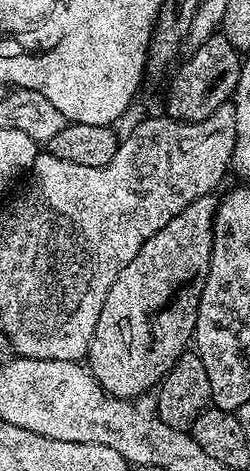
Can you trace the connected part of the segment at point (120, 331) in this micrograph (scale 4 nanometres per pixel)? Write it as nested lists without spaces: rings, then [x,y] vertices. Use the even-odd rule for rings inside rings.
[[[212,194],[195,198],[189,206],[182,208],[182,212],[178,212],[178,216],[174,216],[168,221],[166,228],[158,228],[158,232],[154,232],[154,236],[150,236],[150,240],[146,240],[142,244],[142,248],[138,248],[138,256],[134,256],[134,260],[130,260],[130,264],[126,264],[126,268],[122,268],[122,272],[118,272],[118,280],[114,280],[114,284],[110,284],[110,292],[106,292],[106,300],[102,300],[102,312],[98,312],[98,324],[94,324],[94,336],[90,340],[90,348],[86,359],[87,369],[91,371],[92,377],[96,379],[96,383],[103,388],[105,393],[112,394],[113,397],[123,400],[139,399],[139,394],[146,393],[148,389],[151,391],[159,383],[160,379],[166,377],[170,372],[170,368],[176,363],[177,358],[189,349],[196,332],[198,300],[200,299],[200,293],[204,287],[204,277],[208,274],[208,265],[210,264],[216,204],[217,199]]]

